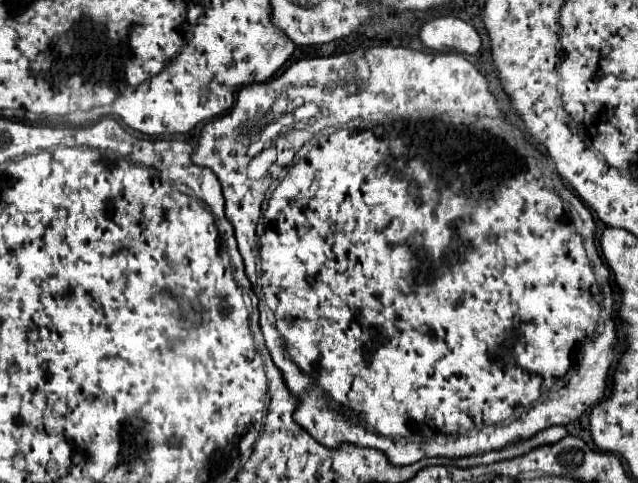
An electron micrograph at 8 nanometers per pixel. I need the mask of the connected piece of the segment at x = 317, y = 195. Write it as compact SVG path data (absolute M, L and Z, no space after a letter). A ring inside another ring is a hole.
M389 45L367 47L331 57L303 59L293 63L287 71L283 71L279 77L271 81L253 83L249 87L239 89L233 109L221 115L219 119L209 121L199 135L199 143L191 159L195 165L209 167L221 183L225 215L231 221L235 238L239 241L239 251L245 261L245 273L249 281L259 285L257 293L261 293L263 311L263 319L259 321L259 325L265 337L265 345L271 353L273 363L283 373L287 389L299 401L293 419L327 449L337 449L345 443L379 449L387 455L393 467L411 465L423 457L459 459L469 455L481 455L485 451L497 451L501 447L507 447L509 443L529 439L545 427L575 423L587 409L605 399L607 377L613 354L617 352L615 348L618 346L617 319L613 309L615 293L609 281L611 273L599 257L597 247L593 245L595 221L591 217L589 207L581 203L581 199L571 189L567 189L561 179L555 179L557 191L553 189L549 179L549 164L552 160L548 155L535 149L531 143L527 143L527 139L521 137L517 129L509 129L515 125L507 123L507 119L501 115L497 99L487 87L487 77L481 75L462 54L413 51ZM267 123L269 148L251 159L247 155L247 147ZM268 169L269 177L283 178L267 203L267 209L263 213L265 231L257 239L255 229L261 219L261 203L265 199L267 179L251 179L261 178ZM367 431L375 433L379 439L367 439Z

